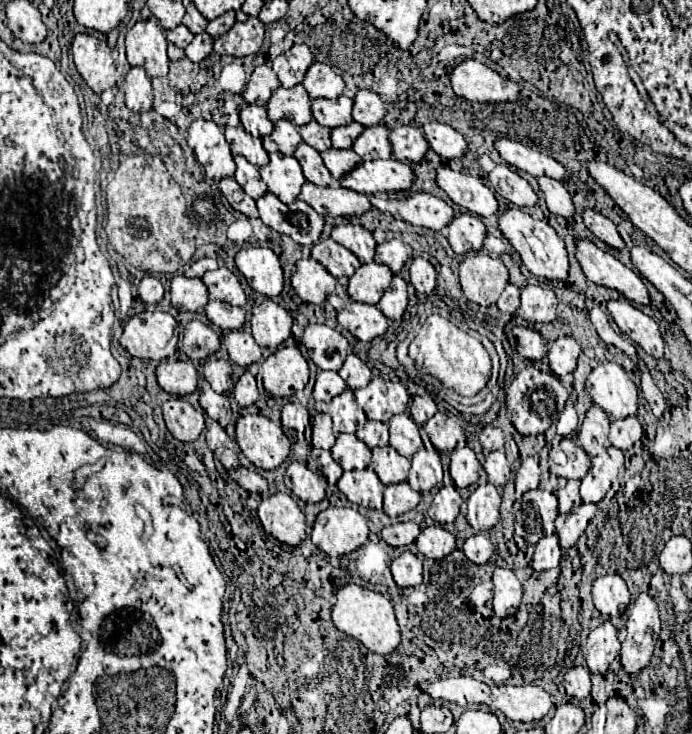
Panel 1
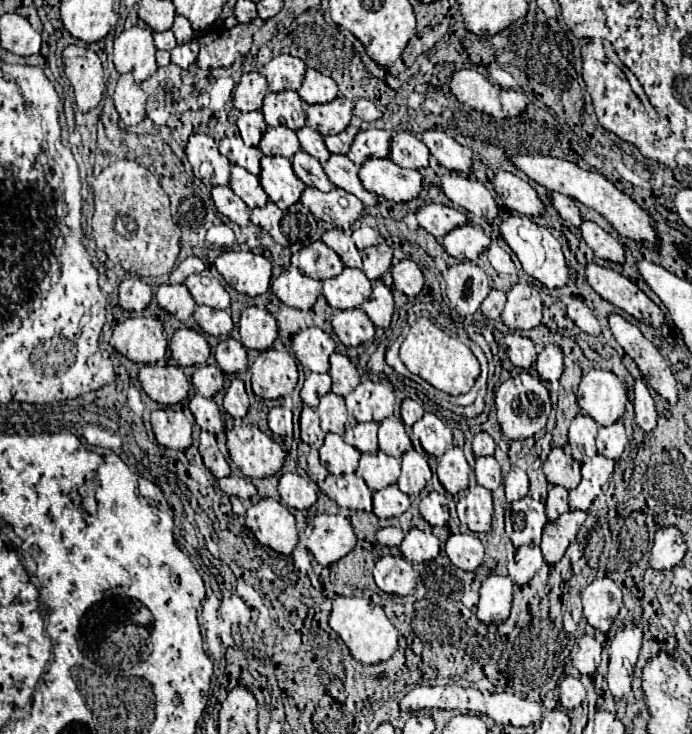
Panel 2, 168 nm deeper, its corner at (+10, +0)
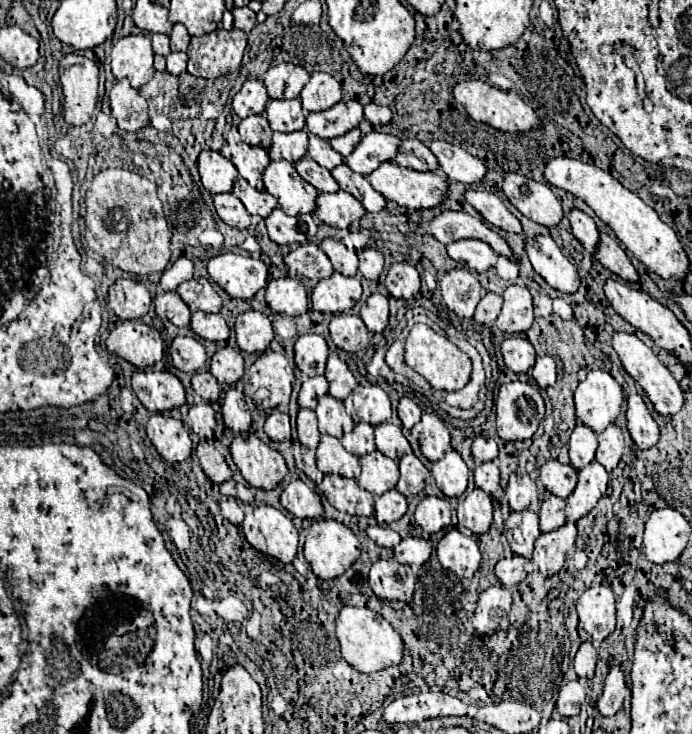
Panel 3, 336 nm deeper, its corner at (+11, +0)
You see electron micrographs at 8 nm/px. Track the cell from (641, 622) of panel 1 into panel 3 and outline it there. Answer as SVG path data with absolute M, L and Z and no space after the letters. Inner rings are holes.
M616 666L606 676L604 692L602 692L600 700L596 702L598 712L602 716L614 716L622 708L624 694L626 694L626 678L624 678L624 672L620 670L620 666Z

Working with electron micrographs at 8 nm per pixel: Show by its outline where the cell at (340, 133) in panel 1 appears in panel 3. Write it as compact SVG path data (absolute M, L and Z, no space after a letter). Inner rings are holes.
M354 128L354 130L350 130L348 134L344 134L344 136L338 136L338 138L332 138L332 140L328 140L328 144L336 150L336 152L340 152L344 158L356 148L356 144L360 142L360 130L358 128Z

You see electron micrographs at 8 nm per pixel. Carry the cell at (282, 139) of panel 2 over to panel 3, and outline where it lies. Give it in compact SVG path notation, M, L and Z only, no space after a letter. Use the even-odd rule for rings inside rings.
M274 132L270 158L272 160L286 160L286 162L298 162L308 152L308 134L306 132Z

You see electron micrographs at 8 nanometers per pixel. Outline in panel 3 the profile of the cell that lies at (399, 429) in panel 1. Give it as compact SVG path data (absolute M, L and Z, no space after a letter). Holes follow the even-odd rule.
M384 422L376 426L376 448L382 454L388 454L388 458L392 460L400 460L404 454L412 452L408 440L402 434L402 428L392 422Z

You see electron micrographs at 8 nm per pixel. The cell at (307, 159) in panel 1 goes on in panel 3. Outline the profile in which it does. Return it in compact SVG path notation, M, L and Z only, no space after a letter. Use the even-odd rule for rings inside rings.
M304 156L300 162L294 164L294 168L298 170L298 174L310 182L314 188L318 188L320 192L338 192L338 182L332 178L332 174L322 168L320 164L316 164L312 158Z

